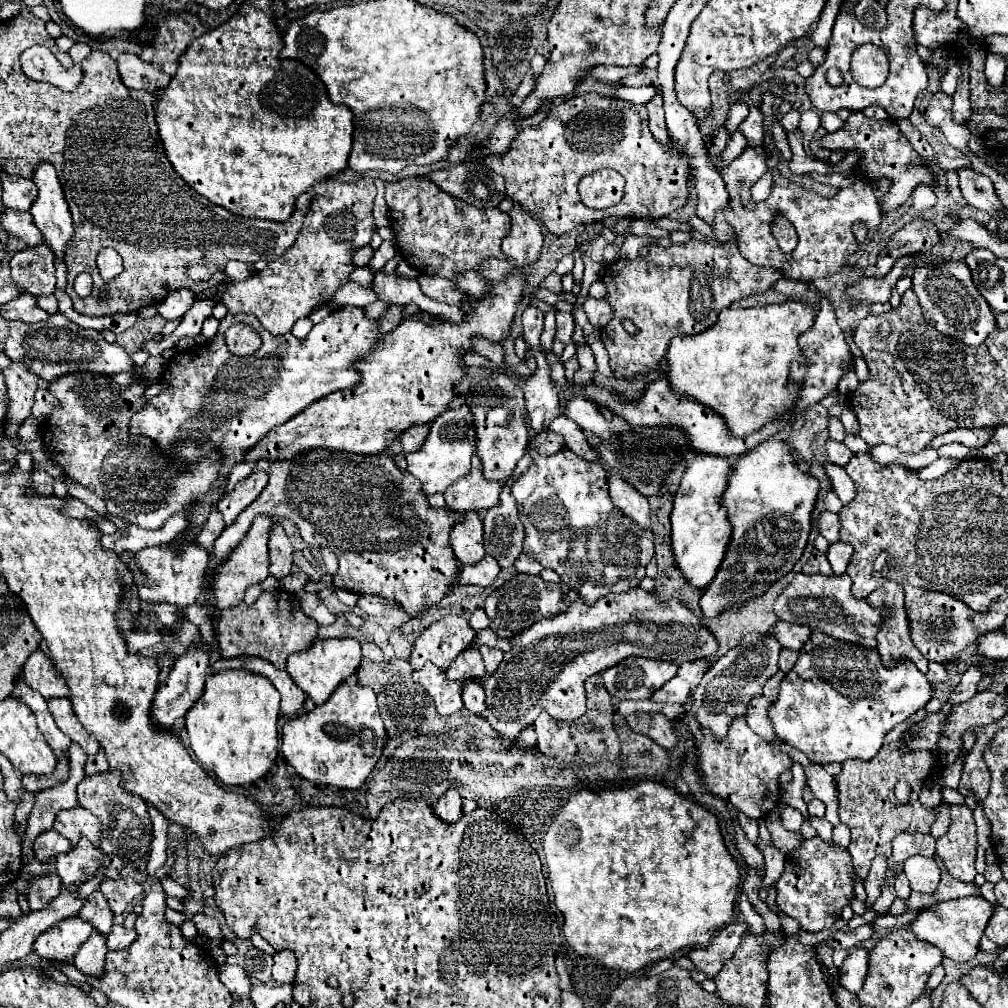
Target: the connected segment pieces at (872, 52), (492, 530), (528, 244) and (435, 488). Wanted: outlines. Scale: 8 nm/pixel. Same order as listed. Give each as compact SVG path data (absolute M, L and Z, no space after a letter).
M863 44L855 49L850 62L850 72L856 84L864 88L876 88L884 84L888 76L886 54L874 44Z
M502 490L500 504L496 508L486 510L482 522L486 554L494 556L500 568L512 566L518 554L522 552L524 528L518 520L516 500L512 500L510 490Z
M518 204L510 210L510 220L512 220L512 230L502 242L502 252L518 268L534 264L542 248L540 224L526 210L520 210Z
M462 404L460 408L450 408L448 412L442 412L432 422L430 432L424 444L420 446L420 450L410 452L406 456L408 472L422 482L422 492L426 494L426 498L436 492L444 492L452 482L456 482L458 478L464 478L470 472L470 456L472 456L474 440L476 440L474 418L466 404Z

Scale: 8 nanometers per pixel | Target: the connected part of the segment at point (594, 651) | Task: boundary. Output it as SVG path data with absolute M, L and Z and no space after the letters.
M632 588L624 594L608 594L594 604L584 604L580 598L574 600L566 612L558 612L552 618L538 620L532 628L518 632L510 638L512 650L504 654L502 664L492 676L484 678L486 690L486 710L484 718L492 724L492 728L500 734L504 746L510 746L520 730L532 724L542 710L546 710L552 718L558 720L576 720L586 712L586 694L584 694L584 680L592 674L618 664L628 656L646 656L656 660L670 660L676 664L682 662L696 662L716 652L716 640L712 634L696 622L692 610L678 602L674 596L670 602L662 604L652 592L642 588Z

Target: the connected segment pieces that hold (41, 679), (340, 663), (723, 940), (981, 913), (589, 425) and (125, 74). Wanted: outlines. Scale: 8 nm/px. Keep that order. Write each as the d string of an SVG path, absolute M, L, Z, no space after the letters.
M42 650L30 654L24 664L24 680L34 690L38 690L44 698L68 698L68 686L64 678L58 678L54 672L54 664Z
M328 638L328 640L316 640L312 646L304 652L294 652L288 656L286 672L292 676L292 680L306 692L308 698L314 700L314 704L324 704L330 694L336 690L340 682L344 682L352 672L356 672L362 658L360 642L354 638Z
M732 922L732 924L724 926L712 938L712 944L708 948L704 948L702 952L700 952L700 948L690 950L688 958L696 964L696 968L700 968L710 978L714 978L720 972L720 968L724 966L724 962L732 958L732 954L736 952L736 948L740 946L740 942L746 934L748 934L746 922Z
M968 896L968 898L948 900L948 902L940 902L936 906L932 906L932 908L920 910L916 920L912 920L908 924L908 930L916 938L926 940L932 946L940 948L946 958L950 958L954 962L966 962L978 952L980 936L984 934L986 922L990 920L992 912L994 912L994 906L988 900L984 900L982 896Z
M574 396L572 402L566 404L566 410L564 410L564 416L574 420L582 430L590 430L602 438L612 438L616 436L618 432L626 432L628 430L628 424L624 420L620 420L618 416L612 418L612 422L604 420L600 414L598 414L598 408L588 402L584 396Z
M120 54L116 62L118 62L118 72L120 72L122 82L132 90L146 90L156 96L172 80L170 74L162 72L152 62L144 62L136 54Z

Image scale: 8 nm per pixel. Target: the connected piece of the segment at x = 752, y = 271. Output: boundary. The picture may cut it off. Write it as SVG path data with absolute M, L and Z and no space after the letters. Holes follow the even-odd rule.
M694 238L670 248L650 244L646 258L620 258L608 264L602 282L608 292L606 300L612 304L612 320L600 330L600 338L608 350L612 372L630 378L648 368L658 368L674 336L704 332L716 322L722 308L728 308L738 298L766 292L782 276L778 268L756 268L746 262L738 254L736 242L726 242L724 248ZM622 318L634 322L636 334L628 334L620 326Z

